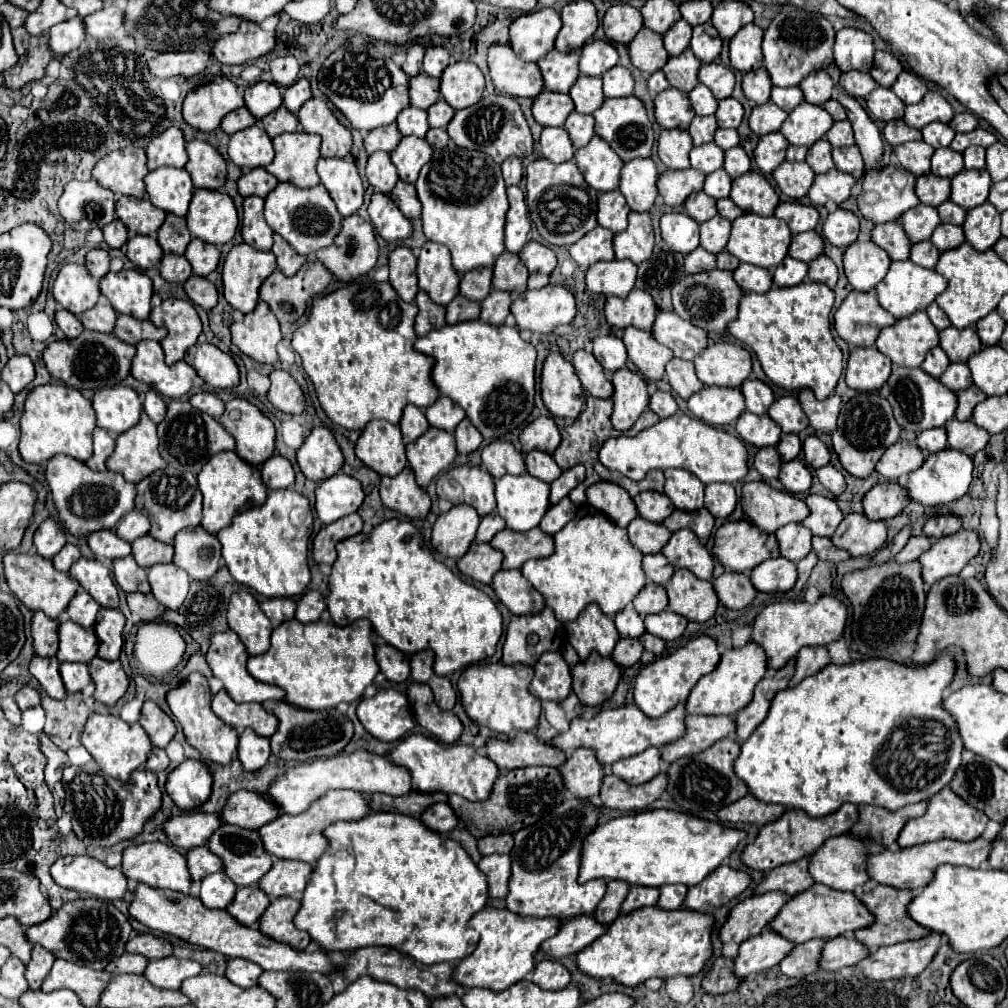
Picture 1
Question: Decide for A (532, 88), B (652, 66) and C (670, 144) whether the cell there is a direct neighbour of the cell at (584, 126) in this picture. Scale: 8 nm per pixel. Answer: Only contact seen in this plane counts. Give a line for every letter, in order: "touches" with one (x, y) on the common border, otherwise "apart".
A: apart
B: apart
C: apart

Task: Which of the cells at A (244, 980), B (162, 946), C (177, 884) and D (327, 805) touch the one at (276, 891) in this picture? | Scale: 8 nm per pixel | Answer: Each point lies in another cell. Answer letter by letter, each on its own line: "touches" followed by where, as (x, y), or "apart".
A: apart
B: apart
C: apart
D: touches (294, 859)

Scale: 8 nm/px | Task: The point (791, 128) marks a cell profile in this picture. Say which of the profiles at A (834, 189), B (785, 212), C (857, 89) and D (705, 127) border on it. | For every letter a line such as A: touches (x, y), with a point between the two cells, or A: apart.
A: apart
B: apart
C: apart
D: apart

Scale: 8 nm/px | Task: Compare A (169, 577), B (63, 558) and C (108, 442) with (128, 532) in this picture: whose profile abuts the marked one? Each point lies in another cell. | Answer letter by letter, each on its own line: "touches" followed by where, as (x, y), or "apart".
A: apart
B: apart
C: apart

